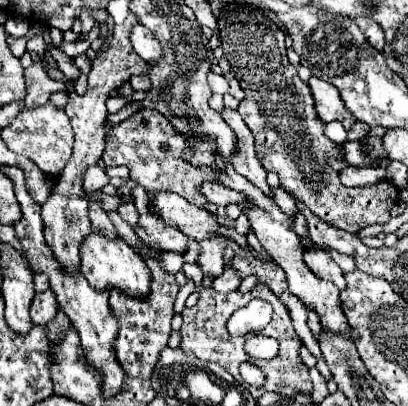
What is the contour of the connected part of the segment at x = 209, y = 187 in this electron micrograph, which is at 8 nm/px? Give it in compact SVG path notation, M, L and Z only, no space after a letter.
M204 183L202 189L204 189L202 193L208 197L210 203L222 205L222 207L226 207L230 203L240 203L240 199L244 199L238 191L232 191L220 183Z

